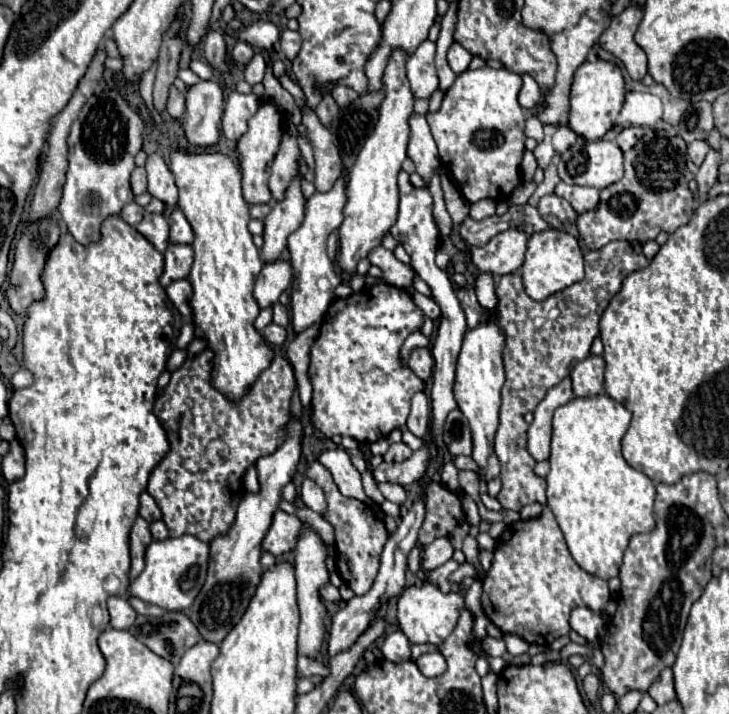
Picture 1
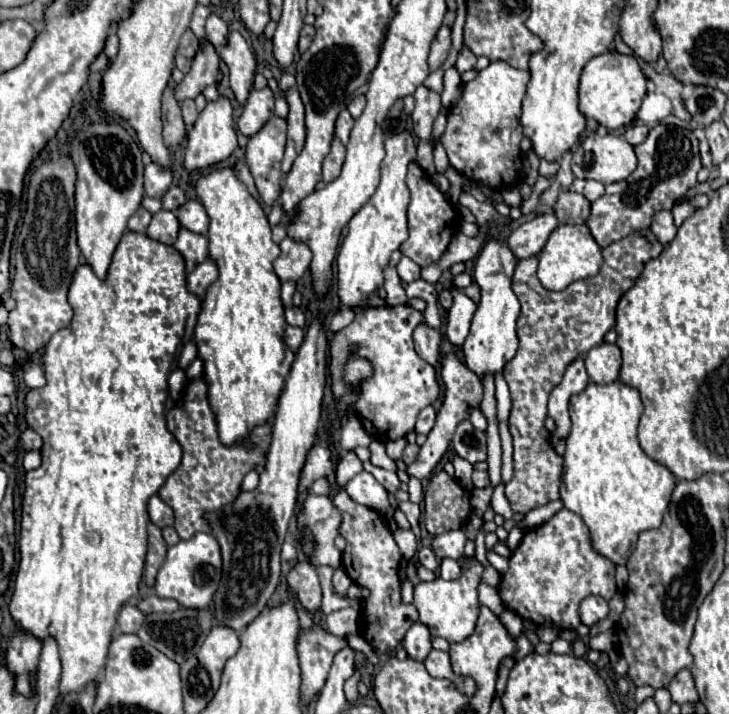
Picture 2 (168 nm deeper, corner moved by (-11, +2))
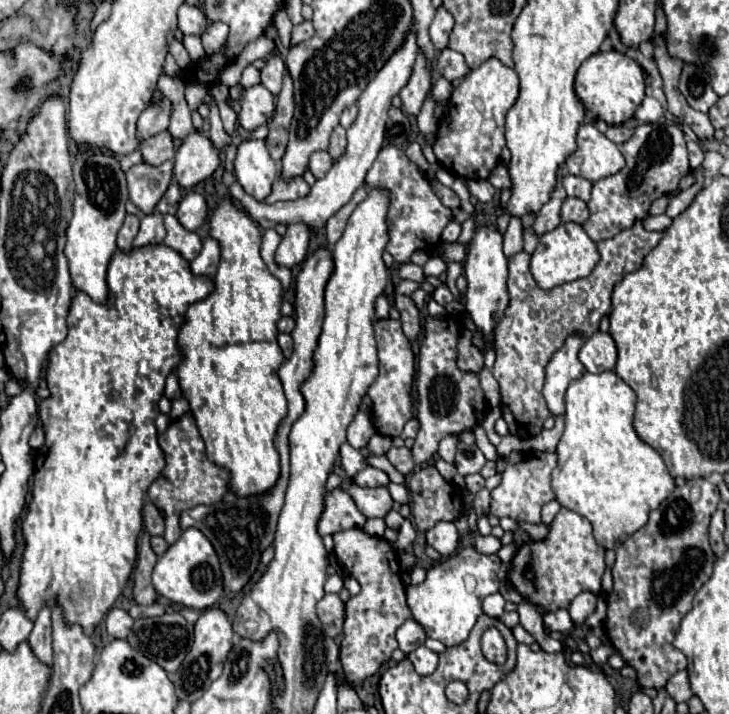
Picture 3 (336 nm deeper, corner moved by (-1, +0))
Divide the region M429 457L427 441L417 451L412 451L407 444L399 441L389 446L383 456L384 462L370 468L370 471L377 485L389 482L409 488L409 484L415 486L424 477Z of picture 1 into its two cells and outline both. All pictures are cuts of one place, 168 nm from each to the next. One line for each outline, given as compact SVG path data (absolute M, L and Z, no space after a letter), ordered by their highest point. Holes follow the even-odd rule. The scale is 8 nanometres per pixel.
M399 441L398 443L393 443L389 446L387 453L384 454L384 461L387 463L398 463L407 460L413 455L413 451L404 444L404 442Z
M425 441L423 447L413 451L413 455L409 459L398 463L387 463L384 461L381 462L380 466L370 468L370 471L377 485L389 482L409 488L409 484L415 486L424 477L429 457L429 449L427 441Z

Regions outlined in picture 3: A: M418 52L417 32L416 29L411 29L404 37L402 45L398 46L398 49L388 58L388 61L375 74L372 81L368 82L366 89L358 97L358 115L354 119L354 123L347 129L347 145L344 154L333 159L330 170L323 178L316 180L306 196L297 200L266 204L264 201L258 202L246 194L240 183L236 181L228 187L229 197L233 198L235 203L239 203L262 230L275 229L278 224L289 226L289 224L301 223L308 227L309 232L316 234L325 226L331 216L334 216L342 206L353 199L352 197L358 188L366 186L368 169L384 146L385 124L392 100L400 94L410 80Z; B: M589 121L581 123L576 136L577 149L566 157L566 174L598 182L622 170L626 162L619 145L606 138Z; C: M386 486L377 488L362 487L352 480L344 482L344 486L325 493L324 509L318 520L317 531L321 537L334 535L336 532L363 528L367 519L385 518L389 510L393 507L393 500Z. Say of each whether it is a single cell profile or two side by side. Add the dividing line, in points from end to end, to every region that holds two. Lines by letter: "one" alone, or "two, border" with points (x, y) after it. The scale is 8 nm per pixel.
A: one
B: one
C: two, border (344, 486), (345, 491), (366, 519)

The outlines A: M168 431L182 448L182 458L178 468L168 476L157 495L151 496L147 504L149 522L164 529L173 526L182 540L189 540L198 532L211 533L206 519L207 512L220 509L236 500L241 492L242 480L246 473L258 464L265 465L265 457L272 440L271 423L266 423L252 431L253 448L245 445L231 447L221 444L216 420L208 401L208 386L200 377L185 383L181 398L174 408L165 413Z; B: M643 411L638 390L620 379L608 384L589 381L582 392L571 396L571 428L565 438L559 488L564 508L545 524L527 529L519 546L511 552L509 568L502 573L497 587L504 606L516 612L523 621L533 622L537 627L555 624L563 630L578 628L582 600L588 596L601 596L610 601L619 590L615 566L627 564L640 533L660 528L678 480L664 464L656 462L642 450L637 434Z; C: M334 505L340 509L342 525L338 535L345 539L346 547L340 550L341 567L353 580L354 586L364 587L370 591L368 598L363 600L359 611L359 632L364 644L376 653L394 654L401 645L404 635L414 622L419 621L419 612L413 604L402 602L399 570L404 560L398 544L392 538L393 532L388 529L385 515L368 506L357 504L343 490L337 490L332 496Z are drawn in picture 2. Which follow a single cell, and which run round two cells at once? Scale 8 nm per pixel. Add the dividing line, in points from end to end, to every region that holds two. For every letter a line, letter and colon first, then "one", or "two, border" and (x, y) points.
A: two, border (157, 494), (173, 512), (173, 525)
B: two, border (564, 508), (570, 509), (581, 518), (589, 530), (593, 547), (615, 565)
C: one

